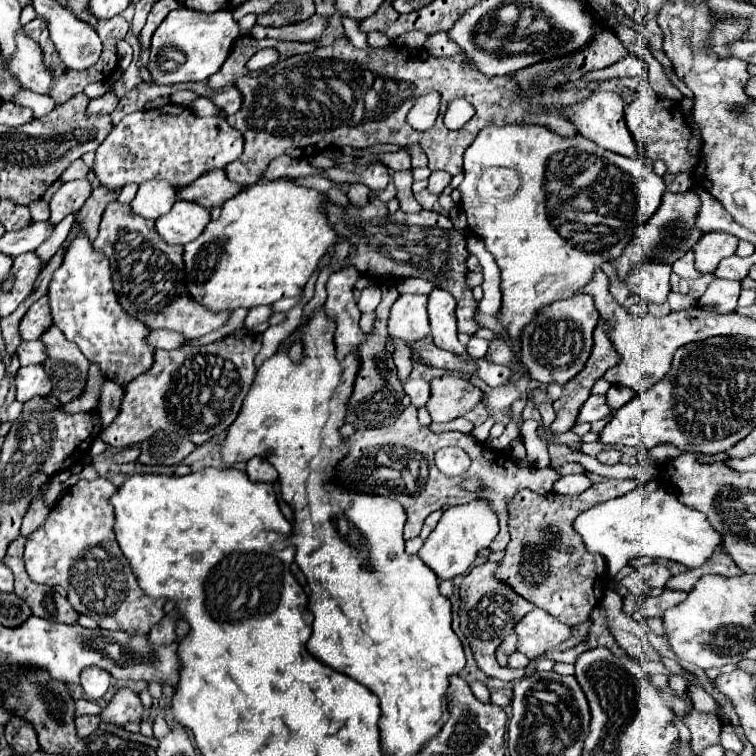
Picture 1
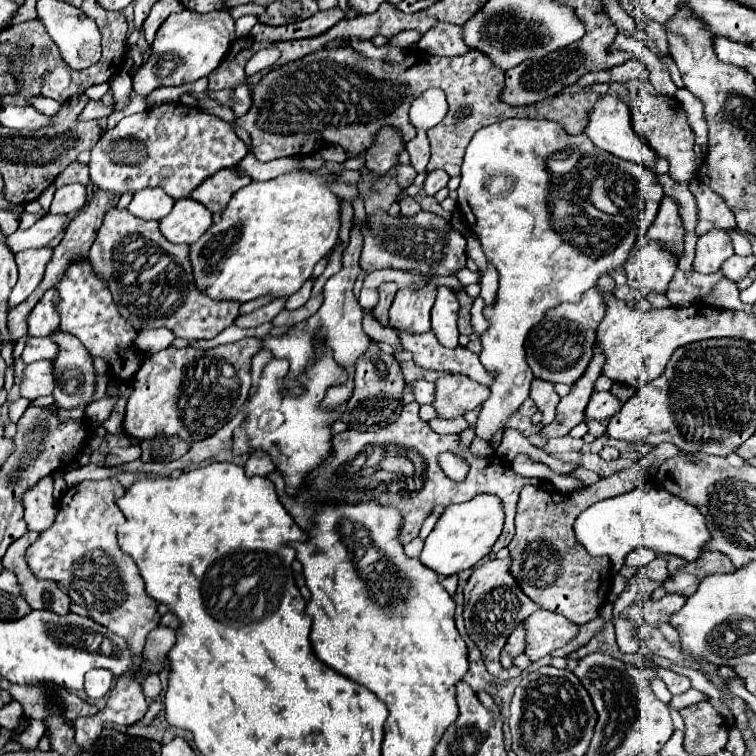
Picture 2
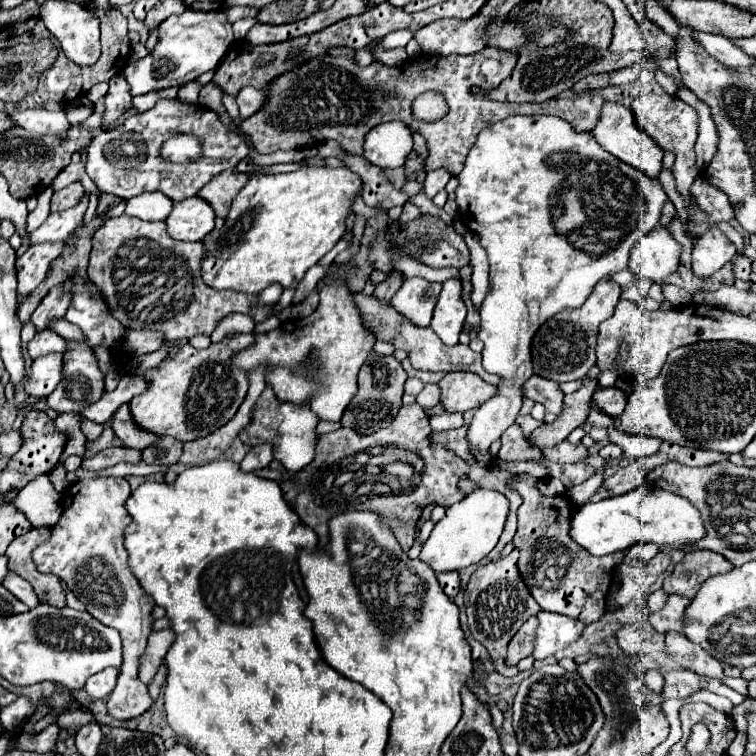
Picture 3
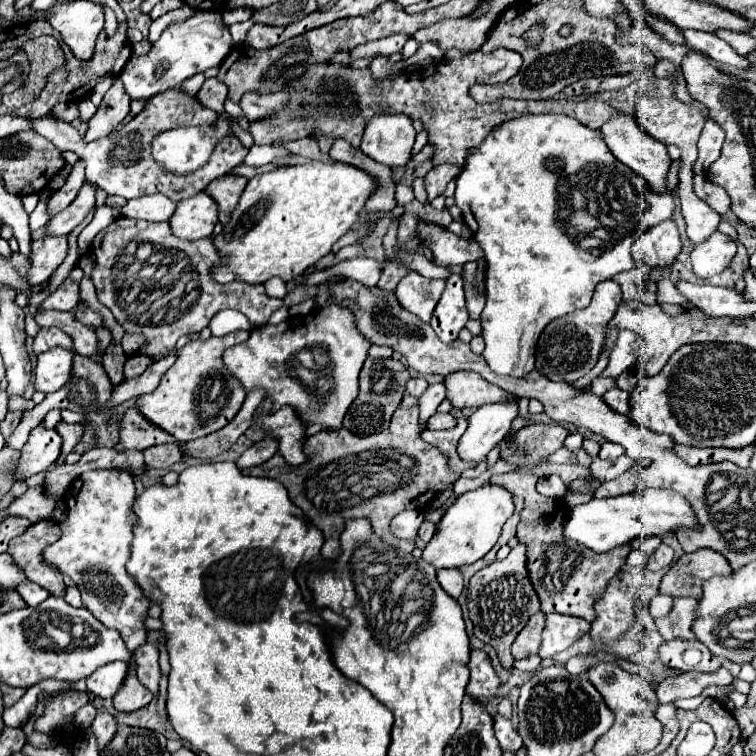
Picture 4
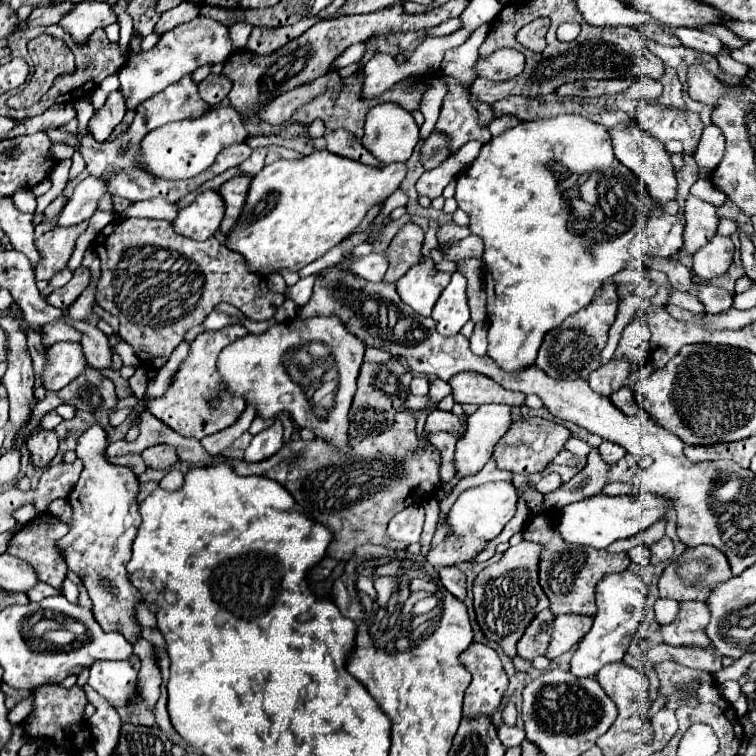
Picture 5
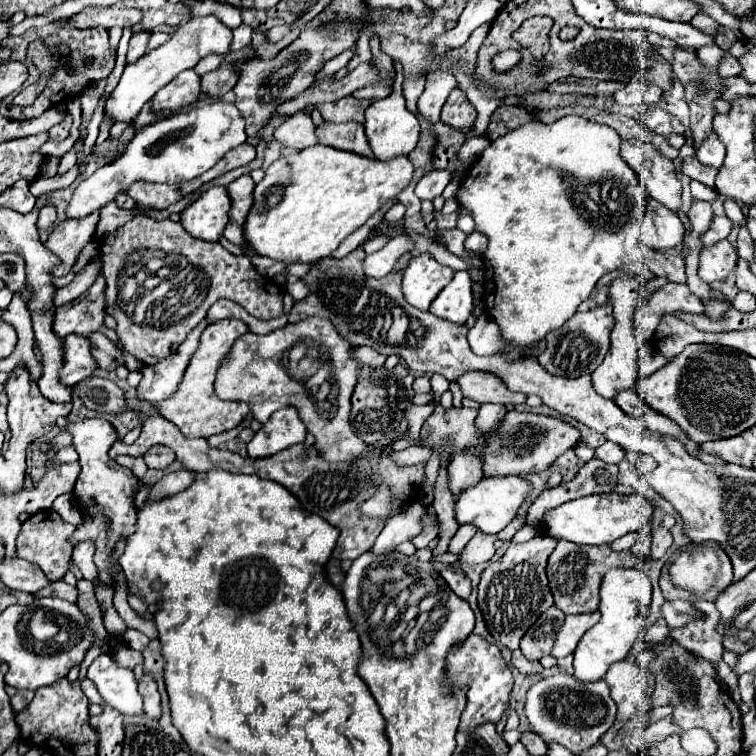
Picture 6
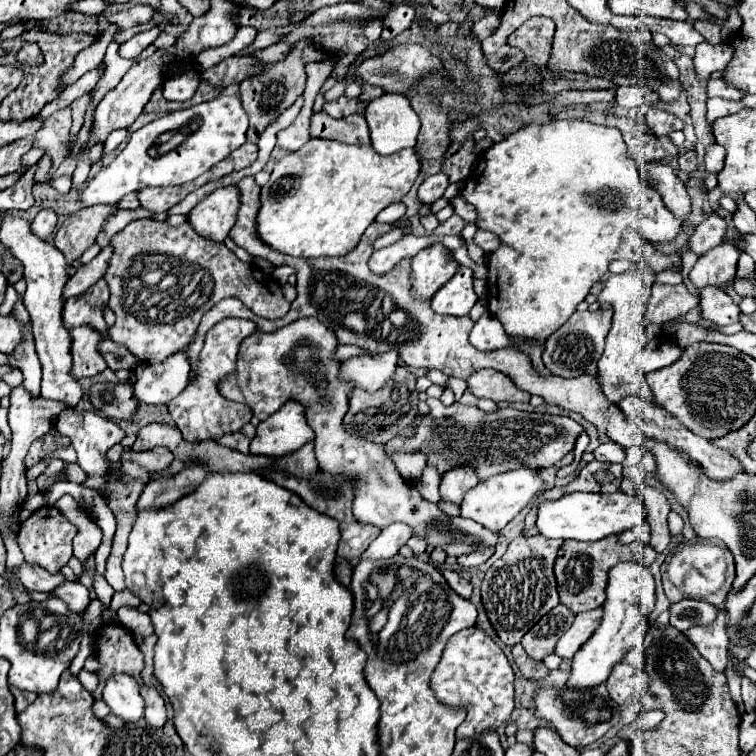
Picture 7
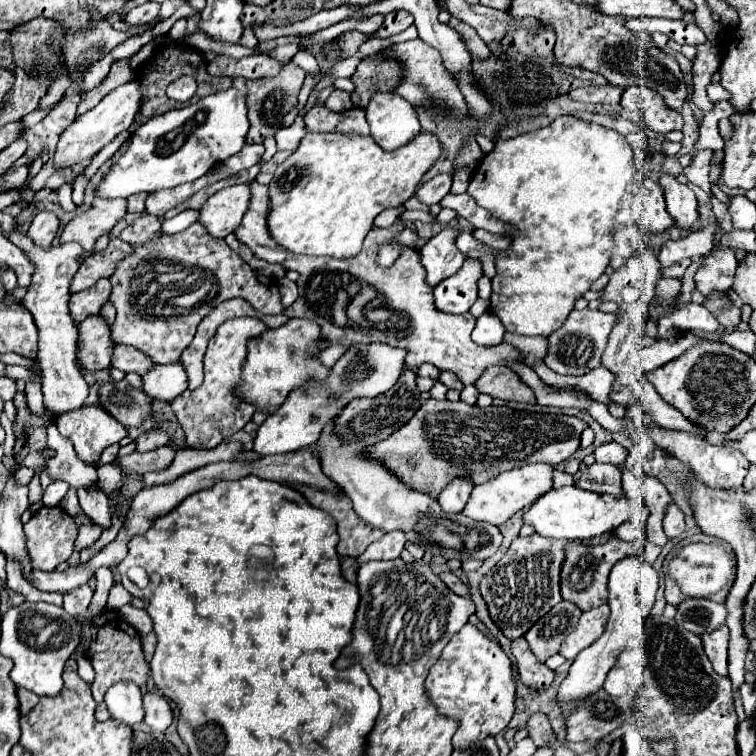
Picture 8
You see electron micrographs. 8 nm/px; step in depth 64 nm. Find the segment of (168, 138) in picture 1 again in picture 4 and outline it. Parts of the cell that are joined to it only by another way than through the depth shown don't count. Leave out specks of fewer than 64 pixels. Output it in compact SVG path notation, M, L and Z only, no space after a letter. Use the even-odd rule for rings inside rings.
M178 88L166 90L166 92L150 98L144 112L140 112L138 116L134 116L130 122L124 124L124 132L116 130L116 132L108 134L106 138L98 138L82 148L78 148L78 130L72 124L60 120L58 116L46 114L46 116L38 116L38 118L30 118L30 120L32 120L34 132L56 142L56 146L60 146L60 150L76 152L86 162L86 180L100 186L106 194L116 194L126 200L138 198L142 194L156 194L156 192L168 196L174 202L190 198L190 196L202 192L214 178L228 174L234 166L240 166L248 154L248 148L244 148L236 136L226 136L216 144L208 164L196 172L170 174L168 170L158 166L158 162L150 154L150 144L152 144L154 136L158 136L160 132L164 132L168 128L208 126L208 122L216 122L214 110L208 110L196 98L186 96Z

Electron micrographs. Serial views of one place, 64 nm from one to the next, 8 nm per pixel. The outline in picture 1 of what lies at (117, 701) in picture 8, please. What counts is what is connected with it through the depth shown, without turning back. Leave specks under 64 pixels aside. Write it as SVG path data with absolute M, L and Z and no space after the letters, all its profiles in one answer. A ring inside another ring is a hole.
M88 666L80 674L80 686L84 688L88 698L102 698L110 686L110 674L106 670L100 670L98 666Z

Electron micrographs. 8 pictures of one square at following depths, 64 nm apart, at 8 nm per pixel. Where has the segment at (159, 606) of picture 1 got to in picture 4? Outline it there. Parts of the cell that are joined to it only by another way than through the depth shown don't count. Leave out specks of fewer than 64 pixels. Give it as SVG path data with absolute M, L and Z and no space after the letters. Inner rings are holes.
M84 472L80 480L74 480L62 496L66 506L66 520L60 522L62 536L42 552L44 564L54 566L72 578L74 586L82 594L84 606L104 626L116 628L120 632L132 656L136 648L146 644L148 630L144 626L144 620L150 606L150 600L124 568L130 558L132 526L136 524L136 516L132 514L134 498L136 490L128 472ZM128 660L128 674L120 686L120 690L114 694L112 698L112 706L118 712L136 712L144 706L150 704L154 696L138 682L136 678L136 666L134 660Z

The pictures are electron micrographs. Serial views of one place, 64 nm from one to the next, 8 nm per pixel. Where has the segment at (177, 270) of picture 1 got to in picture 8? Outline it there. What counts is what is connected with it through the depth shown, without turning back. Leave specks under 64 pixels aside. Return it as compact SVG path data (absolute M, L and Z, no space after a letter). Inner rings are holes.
M140 216L118 238L132 246L132 254L120 260L110 278L110 302L116 308L116 322L110 326L112 340L134 346L154 364L176 362L192 342L196 326L208 310L228 298L244 298L265 315L284 312L276 280L260 280L224 240L212 238L198 222L178 234L166 234L164 230L142 230Z

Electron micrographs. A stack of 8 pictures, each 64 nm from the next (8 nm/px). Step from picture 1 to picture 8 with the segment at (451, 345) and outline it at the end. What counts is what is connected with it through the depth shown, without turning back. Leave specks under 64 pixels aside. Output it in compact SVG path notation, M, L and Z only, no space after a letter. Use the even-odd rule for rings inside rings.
M466 260L458 274L440 282L434 290L434 306L440 312L464 314L478 298L476 282L482 276L482 264L478 260Z

